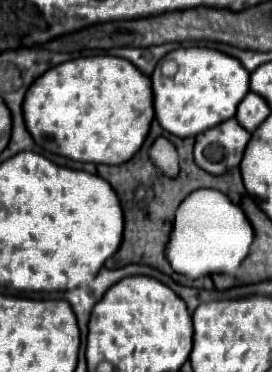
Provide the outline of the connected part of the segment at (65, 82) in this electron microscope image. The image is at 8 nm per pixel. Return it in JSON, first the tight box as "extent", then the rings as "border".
{"extent":[23,56,155,166],"border":[[[117,56],[69,60],[31,84],[23,114],[27,130],[45,150],[79,162],[117,166],[131,160],[149,134],[155,118],[151,78]]]}

